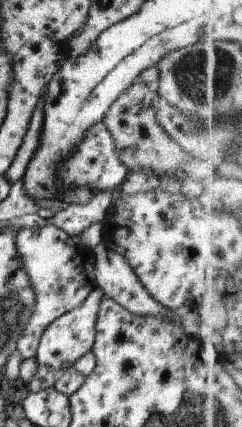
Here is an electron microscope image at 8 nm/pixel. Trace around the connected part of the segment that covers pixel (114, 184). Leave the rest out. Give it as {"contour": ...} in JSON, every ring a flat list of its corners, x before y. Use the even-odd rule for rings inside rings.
{"contour":[[103,122,87,129,82,143,77,147,72,156,61,162,61,167,57,170,61,188,88,186,91,190,102,192,112,192,120,189,121,183,126,179,129,172,130,169,122,163,115,141]]}

